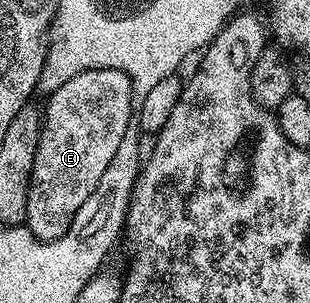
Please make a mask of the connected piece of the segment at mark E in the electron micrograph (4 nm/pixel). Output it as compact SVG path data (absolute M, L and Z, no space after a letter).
M92 69L69 77L67 83L48 94L47 101L25 216L25 225L40 241L59 239L71 227L79 207L99 187L107 163L115 159L115 150L130 132L129 120L135 117L133 81L114 69Z

